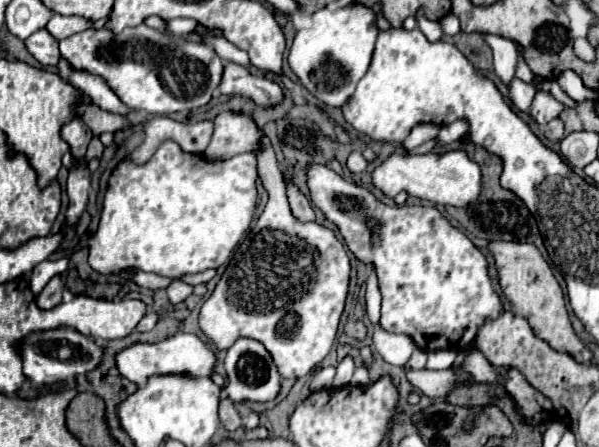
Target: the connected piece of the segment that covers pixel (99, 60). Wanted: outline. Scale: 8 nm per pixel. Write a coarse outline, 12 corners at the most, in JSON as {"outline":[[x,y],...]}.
{"outline":[[147,25],[59,41],[127,107],[207,105],[223,61]]}

